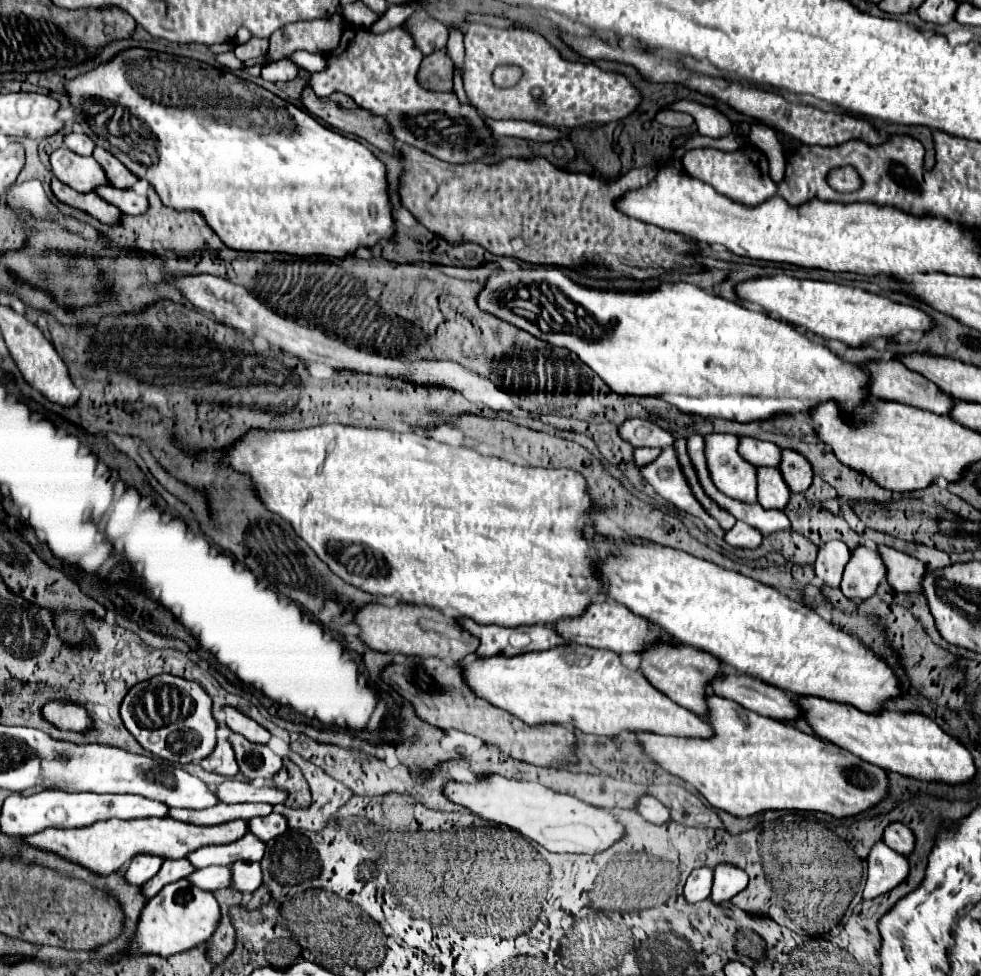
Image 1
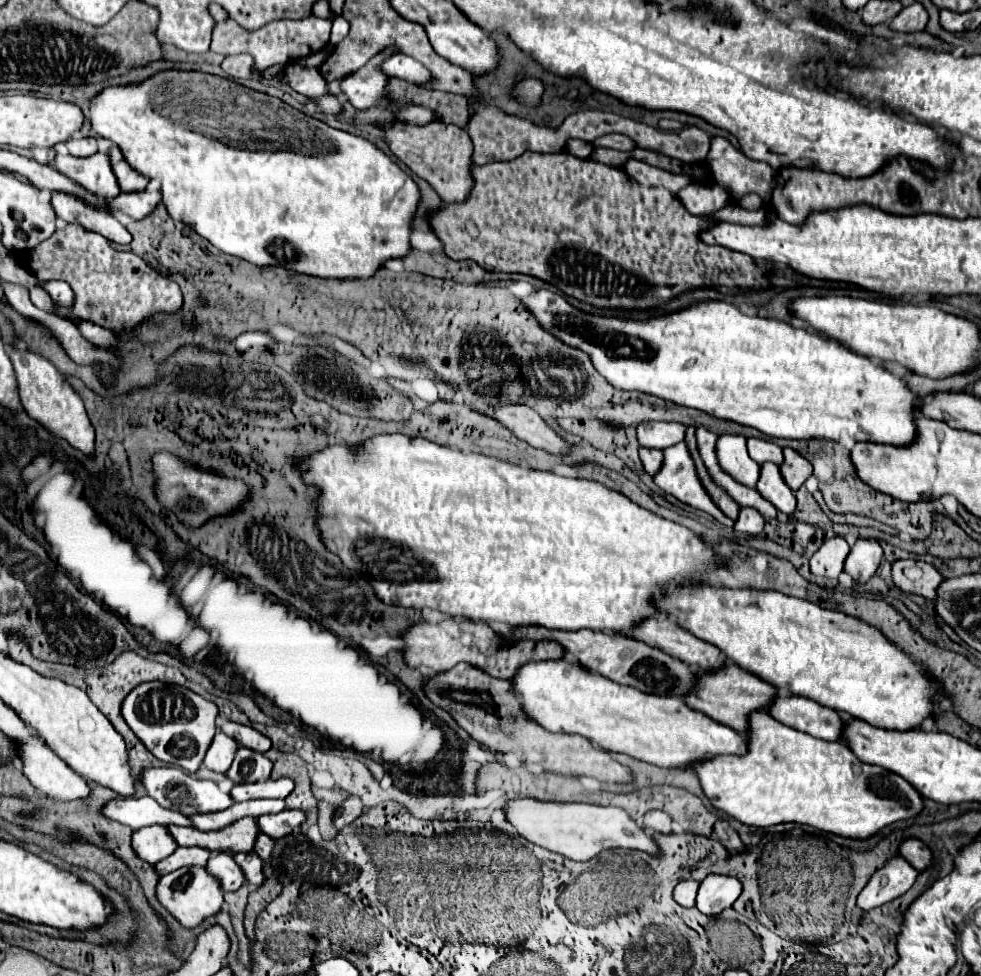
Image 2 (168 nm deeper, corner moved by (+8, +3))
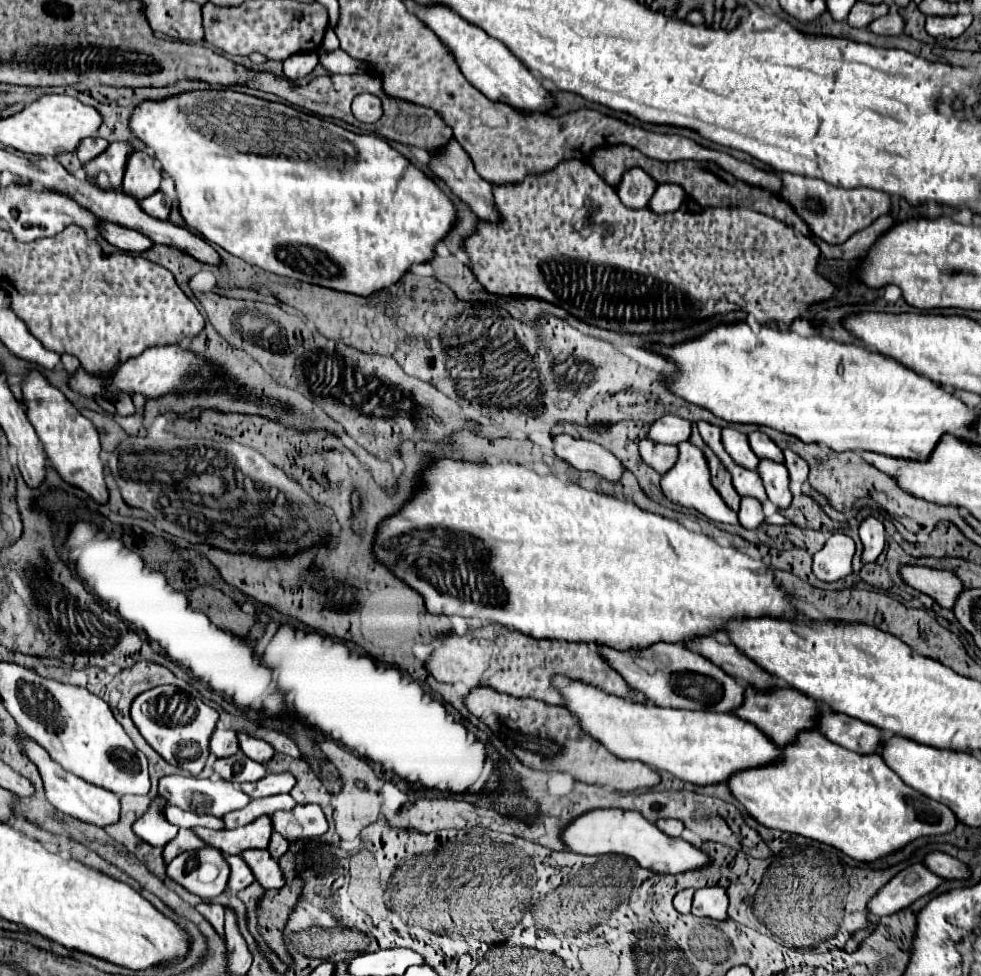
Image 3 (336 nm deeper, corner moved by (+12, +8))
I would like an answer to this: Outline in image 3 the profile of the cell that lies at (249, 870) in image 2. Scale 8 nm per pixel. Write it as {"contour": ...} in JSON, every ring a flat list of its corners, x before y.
{"contour":[[266,849,242,851,240,857,248,863,248,867,252,869,256,881,258,881,264,889,280,889,280,887,284,885,282,871,280,871,278,863,270,857,270,853,268,853]]}

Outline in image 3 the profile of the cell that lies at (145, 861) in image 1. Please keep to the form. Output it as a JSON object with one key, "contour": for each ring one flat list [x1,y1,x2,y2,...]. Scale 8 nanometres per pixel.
{"contour":[[162,797,154,799,150,809,132,825,132,831,144,839,146,843,154,845,154,847,164,847,166,843,170,843,176,833,178,833,178,827,170,825,166,821,166,817,162,815,162,809,166,807,166,801]]}

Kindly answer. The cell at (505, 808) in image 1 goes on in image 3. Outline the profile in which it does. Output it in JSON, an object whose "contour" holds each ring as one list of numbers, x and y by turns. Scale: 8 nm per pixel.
{"contour":[[592,809,584,815,574,817,560,833,562,845,580,855,604,855,618,853,626,857,634,857,640,867,652,869,654,873,682,873,690,869,698,869,706,863,706,855,694,845,686,843,680,837,670,837,662,833,654,823,646,821,638,811,624,809]]}

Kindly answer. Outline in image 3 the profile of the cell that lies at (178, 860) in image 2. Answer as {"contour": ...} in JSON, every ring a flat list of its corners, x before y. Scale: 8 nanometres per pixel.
{"contour":[[180,829,178,831,178,835,176,835,176,839,174,841,170,841,166,847,164,847,164,863,168,865,176,855,180,855,180,853,184,853,184,851,194,851,194,849,202,849,202,847,206,847,204,843,202,843,202,839,200,837,196,837,194,833,190,833,190,829,186,831,186,829]]}

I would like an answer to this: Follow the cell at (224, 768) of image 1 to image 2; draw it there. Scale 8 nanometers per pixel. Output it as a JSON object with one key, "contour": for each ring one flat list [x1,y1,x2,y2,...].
{"contour":[[216,730,216,736,208,748,204,766,214,772,226,772,230,768,238,748,240,748,240,744,236,740,226,736,222,730]]}

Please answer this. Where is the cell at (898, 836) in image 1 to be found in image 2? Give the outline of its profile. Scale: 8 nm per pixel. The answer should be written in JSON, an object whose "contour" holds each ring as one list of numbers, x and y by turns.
{"contour":[[916,838,906,840,906,842,900,846,900,854,902,854,918,872,930,868,930,866,932,866,932,858,934,858,934,856,932,856,932,850,930,850,924,842,920,842,920,840,916,840]]}

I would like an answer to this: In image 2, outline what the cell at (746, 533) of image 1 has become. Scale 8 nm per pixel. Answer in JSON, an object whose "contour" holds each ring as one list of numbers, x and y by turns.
{"contour":[[742,508,734,528,736,528,738,532,756,536,756,534,760,534,760,532,764,530,764,522,766,522,766,520,762,518,762,514,760,514,756,508]]}

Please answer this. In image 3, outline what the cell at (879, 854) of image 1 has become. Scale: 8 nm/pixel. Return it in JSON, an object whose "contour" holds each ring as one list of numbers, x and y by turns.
{"contour":[[914,863,906,871,900,871,898,875,894,875,882,887,882,891,872,895,872,899,868,903,870,913,874,917,892,915,892,913,900,911,902,907,910,905,912,901,916,901,918,897,922,897,924,893,936,889,940,883,942,883,942,877,934,875,920,863]]}

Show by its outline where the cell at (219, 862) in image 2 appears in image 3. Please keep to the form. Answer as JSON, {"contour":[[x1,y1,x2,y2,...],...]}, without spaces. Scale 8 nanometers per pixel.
{"contour":[[230,855,226,857,226,863,230,865,230,879,228,879,228,891,230,893,238,893,244,887,248,887,254,881,254,875,250,871,250,867,244,863,242,857,238,855]]}

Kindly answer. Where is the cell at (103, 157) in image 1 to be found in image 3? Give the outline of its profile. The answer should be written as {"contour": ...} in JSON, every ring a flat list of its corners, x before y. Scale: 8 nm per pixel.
{"contour":[[132,151,130,159,126,161,126,173,122,189,130,193,136,199,150,197,154,191,158,191,162,179,162,171,156,163,152,163,150,155,144,151]]}

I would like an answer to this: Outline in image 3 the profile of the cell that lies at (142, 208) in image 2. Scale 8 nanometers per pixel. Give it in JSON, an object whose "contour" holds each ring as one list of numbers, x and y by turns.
{"contour":[[156,191,154,195,142,199,142,201,140,201,140,207,142,207,142,211,150,213,150,215,156,217,156,219,168,219,172,201,170,201,170,197,168,197,164,191]]}

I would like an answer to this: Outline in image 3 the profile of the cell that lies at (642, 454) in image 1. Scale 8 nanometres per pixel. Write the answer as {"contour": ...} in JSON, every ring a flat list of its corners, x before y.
{"contour":[[642,439,640,441,640,455,646,465,654,467,654,471,658,471,662,475,676,463,678,449,676,449,676,445,660,445,660,443]]}

